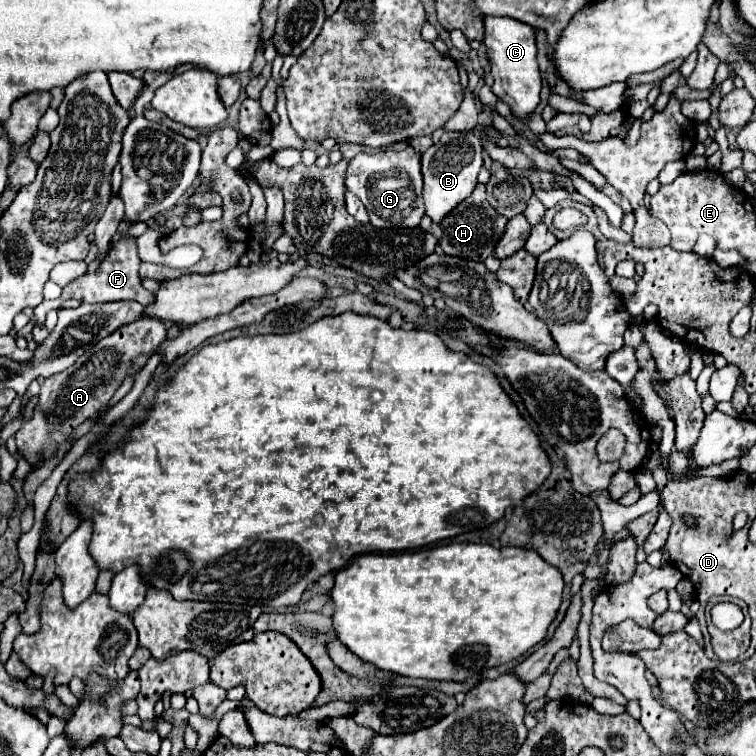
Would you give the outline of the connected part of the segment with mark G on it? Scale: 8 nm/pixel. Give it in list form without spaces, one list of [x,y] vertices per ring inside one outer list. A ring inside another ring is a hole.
[[[412,146],[402,152],[382,148],[374,154],[354,156],[348,164],[346,188],[362,200],[374,228],[414,228],[424,216],[420,152]]]

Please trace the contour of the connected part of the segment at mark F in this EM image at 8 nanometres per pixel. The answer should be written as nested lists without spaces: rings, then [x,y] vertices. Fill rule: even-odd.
[[[130,236],[130,238],[120,238],[112,250],[108,252],[106,260],[92,272],[92,274],[84,274],[80,278],[76,278],[74,282],[70,282],[62,296],[58,300],[44,300],[40,306],[34,308],[34,316],[32,316],[32,322],[34,326],[40,326],[44,324],[46,320],[46,314],[50,310],[60,310],[62,308],[62,302],[70,300],[70,298],[76,298],[80,302],[116,302],[116,300],[136,300],[140,302],[142,306],[148,306],[148,304],[154,304],[154,294],[148,292],[144,286],[142,286],[142,278],[138,274],[138,268],[140,268],[140,256],[138,256],[138,246],[136,246],[136,236]]]

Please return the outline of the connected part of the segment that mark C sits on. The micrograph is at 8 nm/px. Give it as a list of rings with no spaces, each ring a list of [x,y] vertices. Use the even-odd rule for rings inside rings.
[[[486,16],[484,18],[484,46],[492,66],[494,76],[494,94],[510,104],[512,114],[524,118],[528,116],[540,102],[542,78],[536,62],[536,36],[530,24],[522,24],[520,20],[510,20],[510,16]]]

